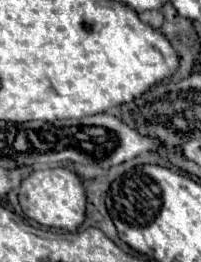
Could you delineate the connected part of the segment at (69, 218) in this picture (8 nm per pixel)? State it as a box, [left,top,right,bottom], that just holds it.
[19,168,85,232]

